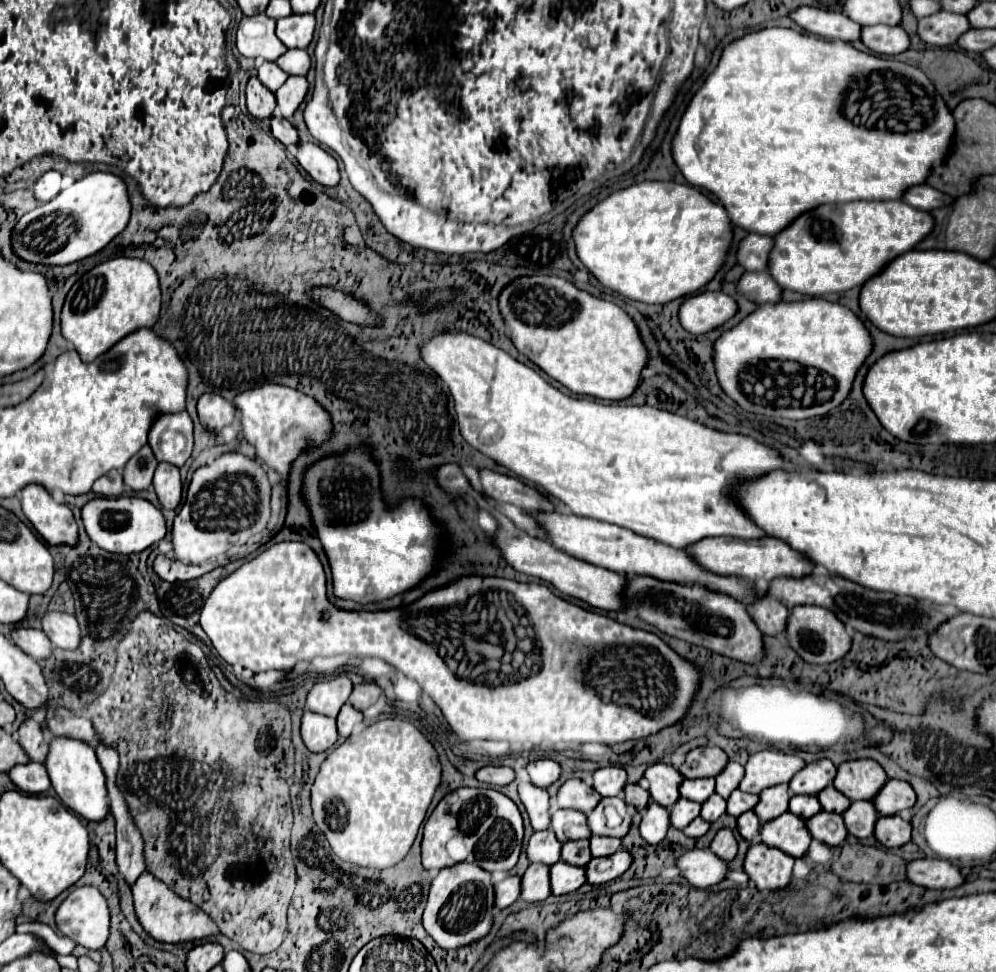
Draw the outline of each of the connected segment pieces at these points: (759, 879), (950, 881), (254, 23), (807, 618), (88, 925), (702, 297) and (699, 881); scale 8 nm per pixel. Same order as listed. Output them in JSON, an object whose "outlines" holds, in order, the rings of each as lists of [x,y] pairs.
{"outlines":[[[[750,844],[744,858],[744,872],[758,890],[778,890],[792,878],[794,858],[766,844]]],[[[918,858],[906,864],[906,876],[910,882],[924,888],[956,888],[964,882],[960,868],[940,858]]],[[[266,14],[244,16],[238,24],[236,46],[238,52],[246,58],[262,58],[276,60],[278,54],[286,52],[286,46],[274,34],[276,20]]],[[[794,606],[788,616],[784,636],[790,648],[804,662],[810,662],[810,664],[830,664],[842,658],[850,650],[850,642],[852,642],[844,624],[830,610],[820,608],[820,606]]],[[[94,886],[72,890],[56,910],[56,928],[80,946],[100,950],[110,928],[106,898]]],[[[698,292],[678,308],[678,320],[690,334],[704,334],[736,314],[736,302],[724,292]]],[[[708,848],[686,850],[676,858],[676,868],[694,888],[710,888],[718,884],[728,870],[726,862],[716,858]]]]}

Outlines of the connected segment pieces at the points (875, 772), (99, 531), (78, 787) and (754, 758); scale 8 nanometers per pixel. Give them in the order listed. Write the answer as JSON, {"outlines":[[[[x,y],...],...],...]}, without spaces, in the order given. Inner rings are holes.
{"outlines":[[[[864,758],[864,760],[842,762],[842,764],[838,766],[838,774],[836,774],[836,778],[834,778],[832,784],[834,784],[836,790],[840,790],[846,798],[850,798],[850,800],[854,802],[854,800],[872,800],[886,780],[888,780],[888,778],[884,778],[882,766],[880,766],[878,762],[874,762],[874,760]]],[[[120,496],[120,498],[94,498],[82,508],[82,522],[90,540],[114,554],[134,554],[156,544],[166,536],[166,520],[162,512],[144,498]]],[[[52,738],[44,766],[48,770],[52,788],[70,810],[86,820],[102,820],[106,816],[106,776],[92,746],[86,746],[86,742],[78,742],[74,738]]],[[[760,750],[748,758],[744,764],[744,778],[738,790],[758,794],[764,788],[786,784],[806,762],[796,754],[786,754],[778,750]]]]}

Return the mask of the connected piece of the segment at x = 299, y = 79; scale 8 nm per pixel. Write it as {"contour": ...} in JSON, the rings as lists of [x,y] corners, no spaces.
{"contour":[[[288,76],[288,80],[276,90],[276,100],[278,100],[276,112],[282,118],[290,120],[300,102],[304,100],[306,92],[308,92],[308,82],[304,76]]]}

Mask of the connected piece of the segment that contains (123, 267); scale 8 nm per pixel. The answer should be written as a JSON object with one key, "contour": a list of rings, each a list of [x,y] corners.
{"contour":[[[126,256],[106,260],[70,288],[62,308],[62,336],[76,346],[84,362],[92,362],[136,328],[154,326],[160,302],[158,274],[146,260]]]}

